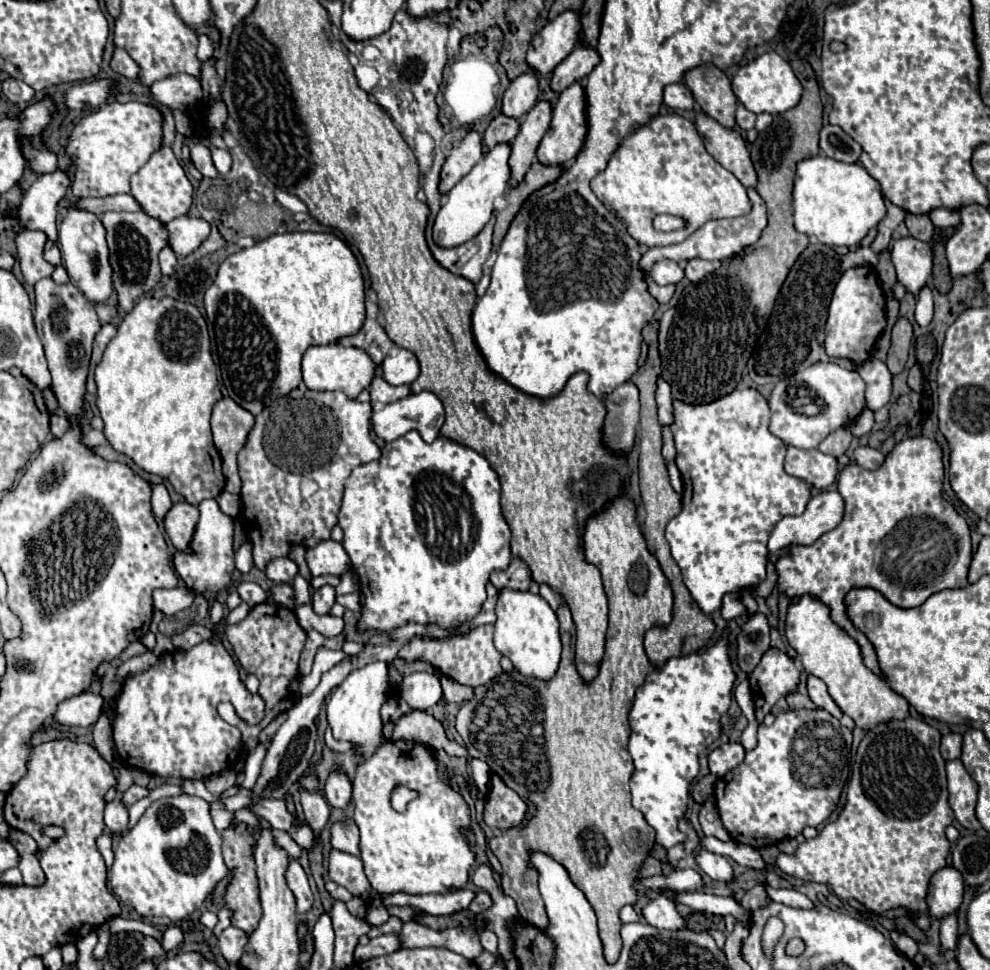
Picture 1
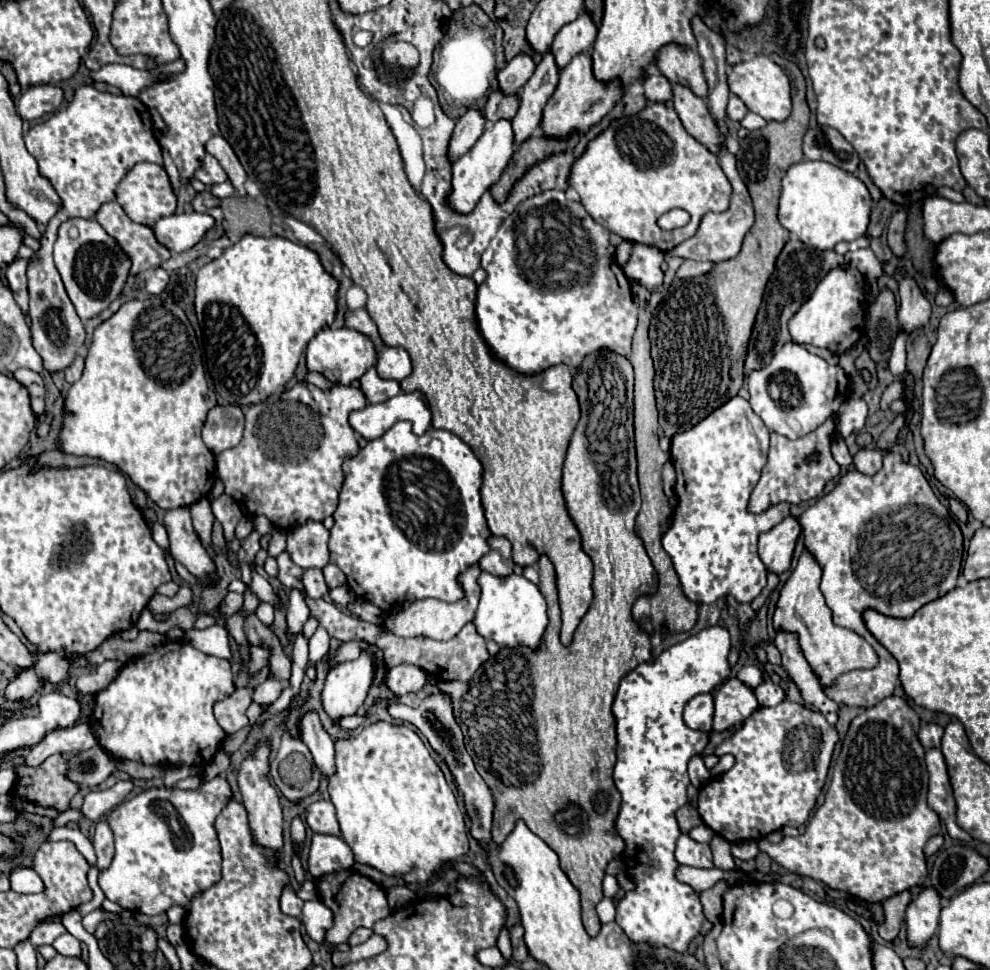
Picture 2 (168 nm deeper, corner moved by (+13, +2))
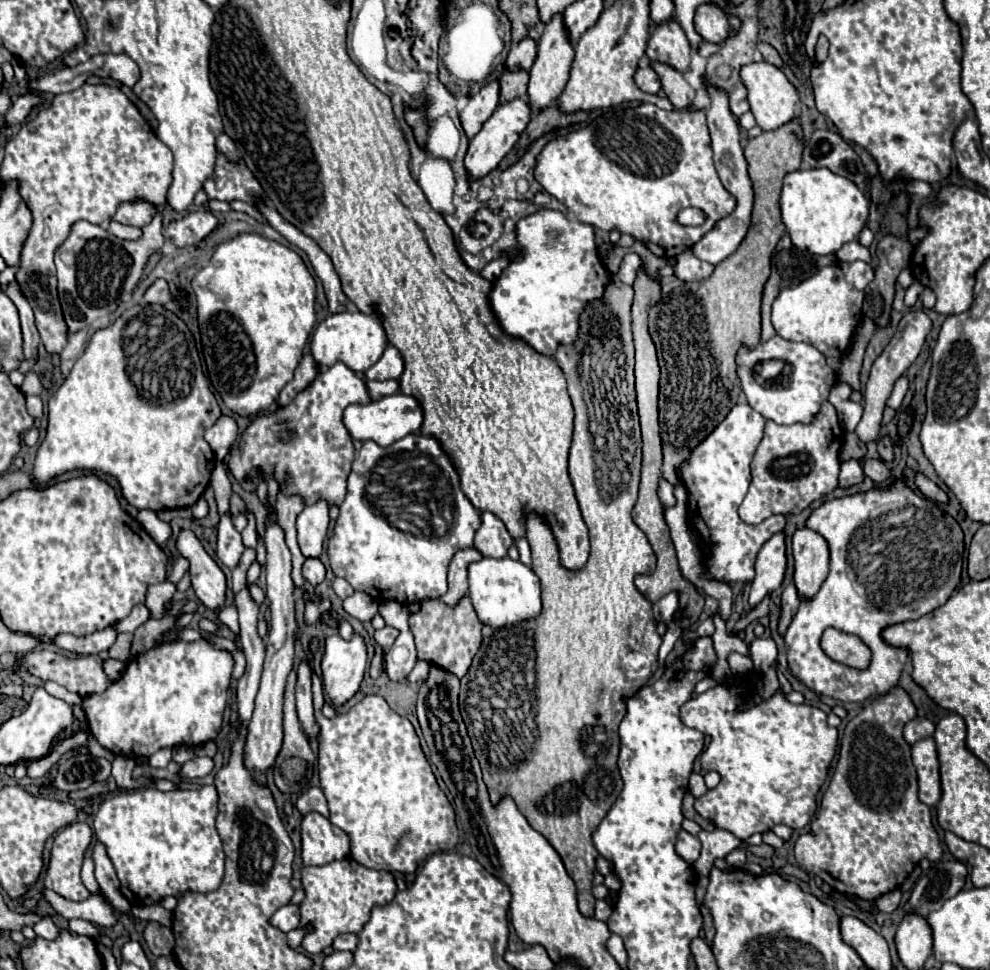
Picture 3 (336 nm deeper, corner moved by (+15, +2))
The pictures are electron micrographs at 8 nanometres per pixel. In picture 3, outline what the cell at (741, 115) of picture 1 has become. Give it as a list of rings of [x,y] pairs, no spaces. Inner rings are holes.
[[[739,84],[731,94],[729,94],[729,108],[735,116],[741,116],[749,112],[749,102],[747,102],[747,88]]]

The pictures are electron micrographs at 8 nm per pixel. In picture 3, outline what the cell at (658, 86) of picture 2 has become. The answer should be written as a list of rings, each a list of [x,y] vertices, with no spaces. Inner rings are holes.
[[[637,68],[637,72],[633,74],[633,80],[635,80],[635,84],[637,84],[643,92],[657,94],[657,92],[661,90],[659,76],[655,74],[653,68]]]

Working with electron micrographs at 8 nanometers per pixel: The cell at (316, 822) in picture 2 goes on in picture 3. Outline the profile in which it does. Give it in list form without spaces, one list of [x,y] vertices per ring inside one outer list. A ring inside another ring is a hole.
[[[307,788],[299,798],[297,798],[297,810],[301,814],[309,814],[309,812],[319,812],[323,816],[329,816],[327,810],[327,800],[321,788]]]

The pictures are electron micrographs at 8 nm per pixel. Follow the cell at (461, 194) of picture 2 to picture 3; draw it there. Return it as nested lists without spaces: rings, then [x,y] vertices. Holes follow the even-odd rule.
[[[513,98],[513,100],[497,106],[497,110],[491,114],[491,118],[479,130],[479,134],[475,138],[471,138],[471,144],[469,144],[469,150],[465,156],[465,166],[467,166],[467,172],[471,174],[473,180],[487,176],[491,170],[495,170],[499,166],[503,156],[519,140],[519,134],[525,130],[529,118],[531,118],[531,106],[525,98]]]

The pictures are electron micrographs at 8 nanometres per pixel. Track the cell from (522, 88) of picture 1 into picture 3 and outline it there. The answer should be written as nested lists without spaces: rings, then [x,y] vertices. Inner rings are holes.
[[[525,38],[519,44],[513,44],[507,56],[507,70],[529,70],[537,56],[537,42]]]

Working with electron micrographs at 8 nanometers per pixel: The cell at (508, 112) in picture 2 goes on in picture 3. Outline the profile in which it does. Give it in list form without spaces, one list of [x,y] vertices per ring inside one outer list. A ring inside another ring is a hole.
[[[505,70],[499,84],[501,84],[501,102],[509,102],[517,96],[525,96],[527,84],[529,84],[529,72],[525,72],[525,70],[517,70],[517,72]]]

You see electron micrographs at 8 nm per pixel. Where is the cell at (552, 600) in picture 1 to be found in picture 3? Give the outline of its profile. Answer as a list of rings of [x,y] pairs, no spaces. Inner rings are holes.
[[[525,537],[516,539],[514,540],[514,543],[517,546],[520,553],[519,560],[523,562],[523,564],[531,566],[532,564],[531,550],[527,539]]]

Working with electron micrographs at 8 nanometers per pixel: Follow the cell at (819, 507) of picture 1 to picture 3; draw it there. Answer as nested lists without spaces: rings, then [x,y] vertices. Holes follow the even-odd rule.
[[[783,532],[775,534],[771,540],[763,544],[755,564],[755,578],[751,582],[749,592],[749,606],[755,608],[767,594],[775,592],[783,584],[785,574],[785,536]]]

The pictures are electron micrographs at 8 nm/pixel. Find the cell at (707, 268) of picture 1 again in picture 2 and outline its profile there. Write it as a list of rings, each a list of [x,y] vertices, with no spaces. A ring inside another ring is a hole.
[[[685,260],[681,264],[681,268],[677,270],[679,278],[693,278],[693,276],[701,276],[707,274],[713,268],[713,262],[695,262],[695,260]]]

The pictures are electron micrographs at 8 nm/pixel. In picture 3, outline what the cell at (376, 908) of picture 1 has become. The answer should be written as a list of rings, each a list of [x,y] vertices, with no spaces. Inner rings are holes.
[[[353,858],[335,860],[325,866],[305,866],[301,870],[301,884],[305,898],[299,904],[301,922],[299,928],[305,930],[311,926],[311,932],[305,932],[301,948],[309,954],[319,954],[323,948],[345,932],[357,934],[369,920],[369,912],[375,904],[387,904],[397,894],[395,876],[387,870],[371,870],[355,862]]]

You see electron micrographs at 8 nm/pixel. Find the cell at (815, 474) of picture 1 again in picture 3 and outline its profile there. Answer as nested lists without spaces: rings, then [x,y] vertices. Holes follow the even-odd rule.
[[[827,400],[809,424],[783,426],[769,420],[765,424],[763,440],[751,460],[751,486],[739,506],[739,518],[745,524],[761,524],[773,514],[799,514],[811,502],[831,494],[837,488],[841,444],[843,430],[839,416]]]

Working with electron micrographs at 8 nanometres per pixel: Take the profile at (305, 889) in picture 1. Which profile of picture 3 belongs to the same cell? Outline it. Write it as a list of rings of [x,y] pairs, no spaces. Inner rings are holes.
[[[285,904],[281,906],[271,918],[269,922],[279,928],[281,932],[289,932],[293,928],[299,926],[299,906],[293,906],[293,904]]]

